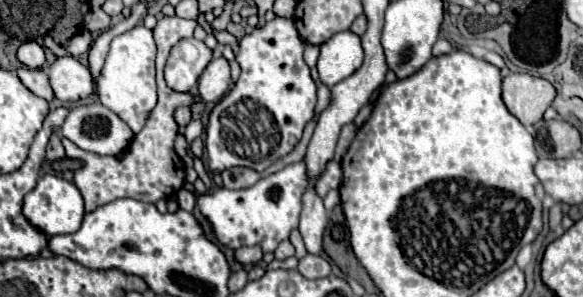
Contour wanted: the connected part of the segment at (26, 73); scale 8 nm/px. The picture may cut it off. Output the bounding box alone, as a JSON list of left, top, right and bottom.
[17,67,53,101]

